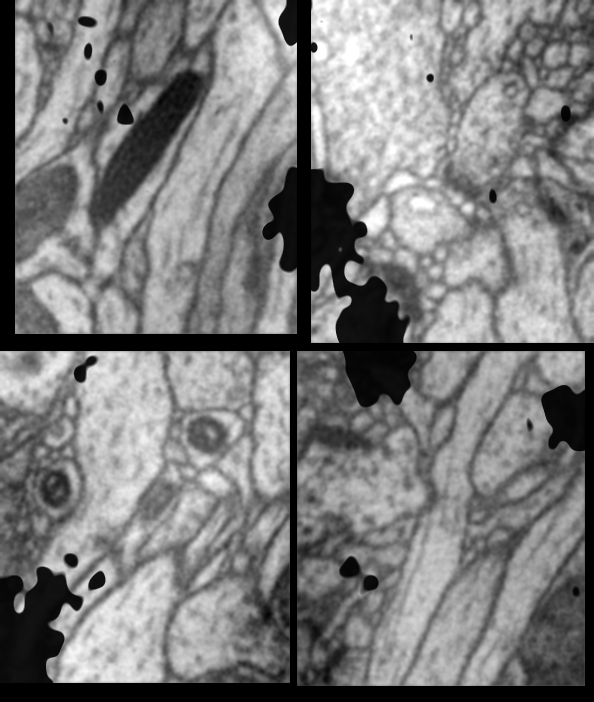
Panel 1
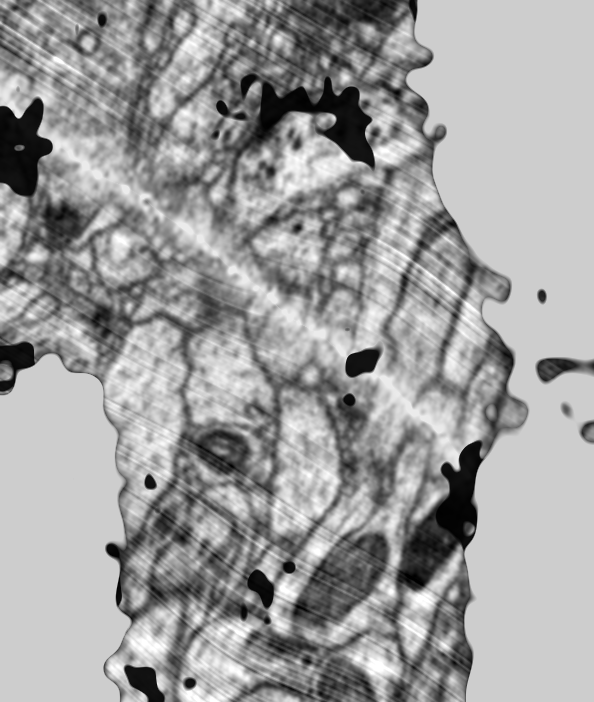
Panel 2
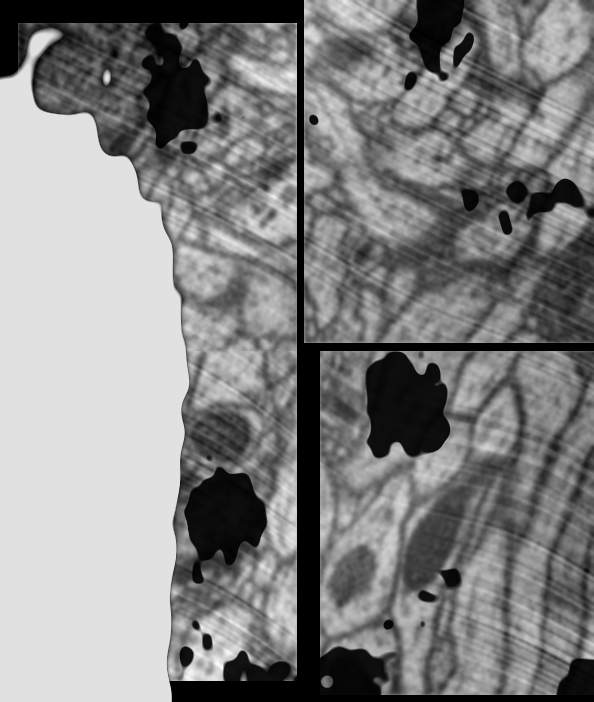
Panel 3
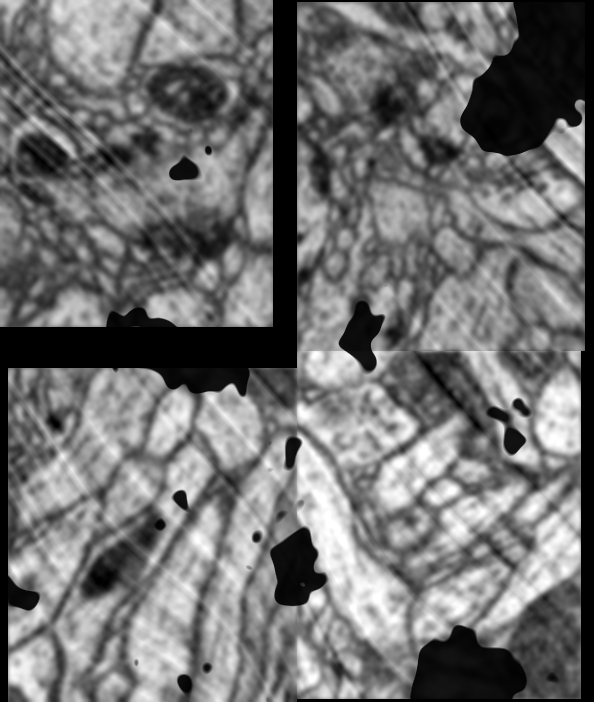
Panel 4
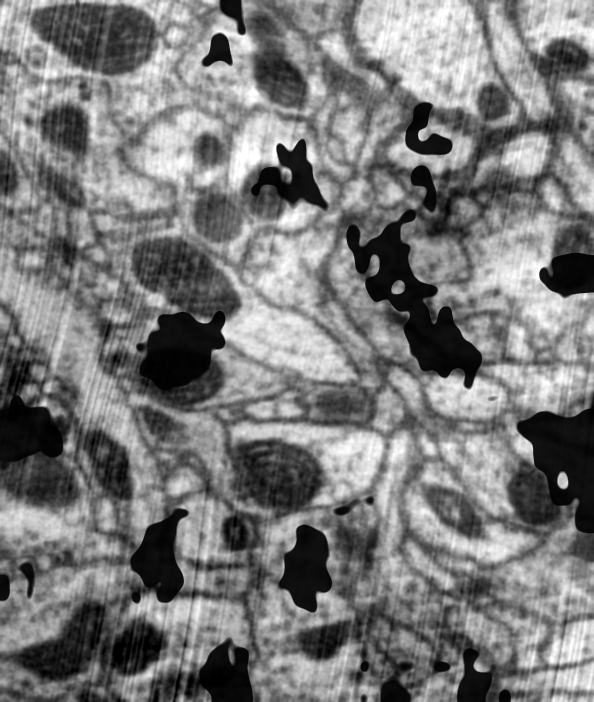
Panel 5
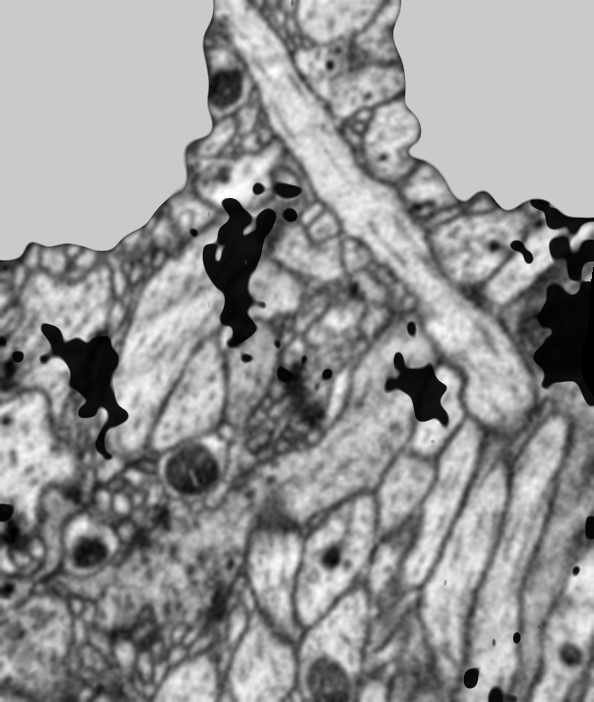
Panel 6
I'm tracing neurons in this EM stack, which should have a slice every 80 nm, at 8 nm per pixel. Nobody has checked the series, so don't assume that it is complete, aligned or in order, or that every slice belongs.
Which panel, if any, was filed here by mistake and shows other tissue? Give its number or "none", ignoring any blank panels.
5

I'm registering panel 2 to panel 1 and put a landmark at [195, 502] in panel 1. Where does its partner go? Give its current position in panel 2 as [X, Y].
[207, 519]

